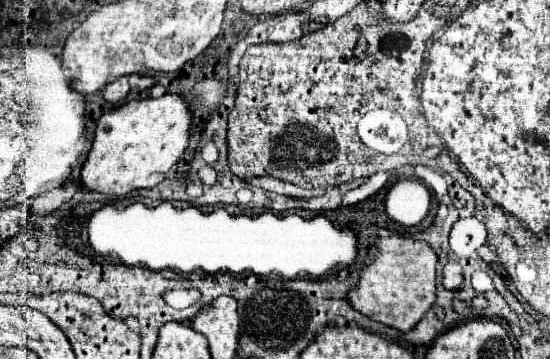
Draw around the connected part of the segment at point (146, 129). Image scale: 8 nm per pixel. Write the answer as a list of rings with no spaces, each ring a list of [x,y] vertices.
[[[165,93],[163,97],[157,99],[147,97],[141,101],[129,101],[121,107],[103,113],[103,117],[97,123],[91,153],[81,169],[83,185],[91,191],[99,191],[107,195],[127,195],[135,189],[151,189],[159,185],[165,177],[169,177],[177,169],[177,163],[183,159],[189,147],[191,123],[193,123],[193,113],[189,109],[189,103],[181,95],[171,95],[171,93]]]

